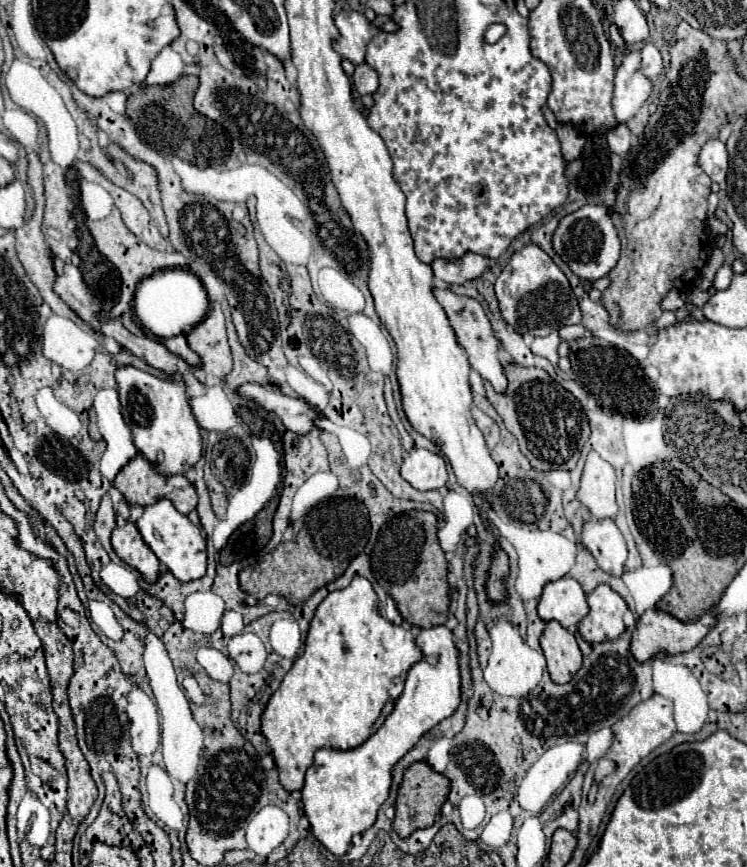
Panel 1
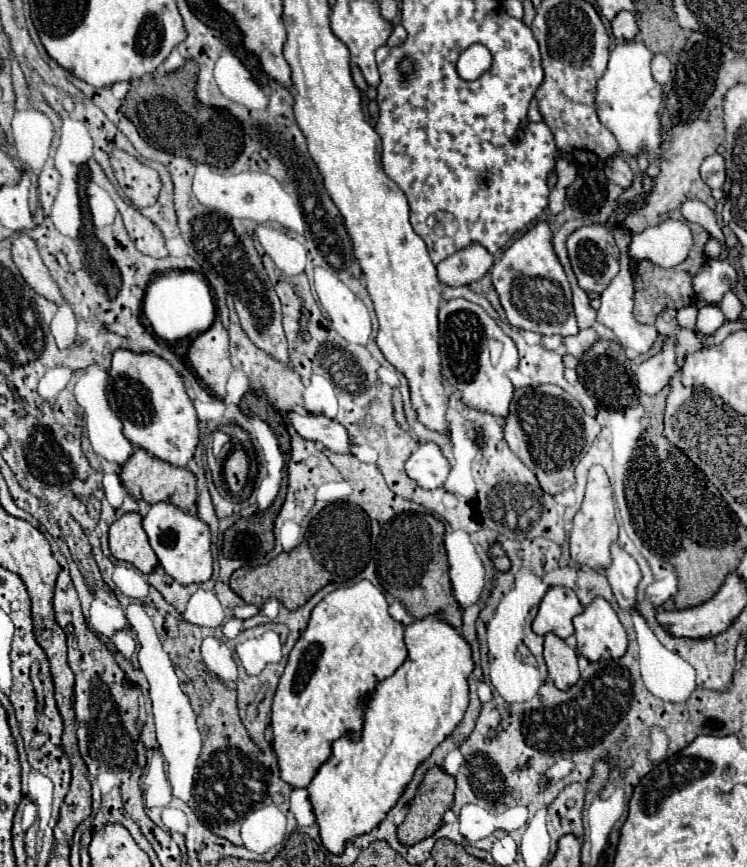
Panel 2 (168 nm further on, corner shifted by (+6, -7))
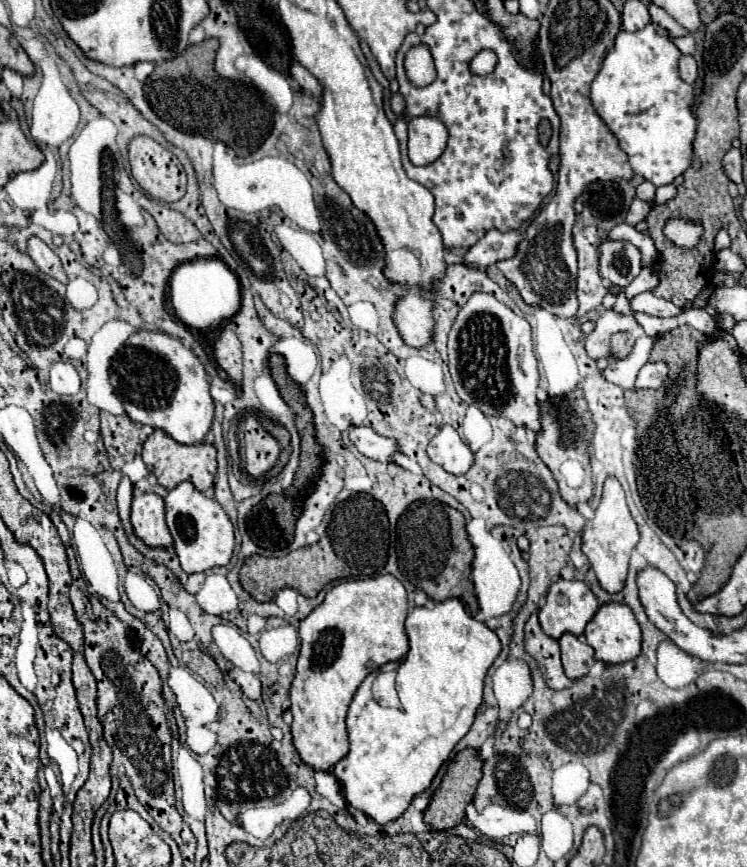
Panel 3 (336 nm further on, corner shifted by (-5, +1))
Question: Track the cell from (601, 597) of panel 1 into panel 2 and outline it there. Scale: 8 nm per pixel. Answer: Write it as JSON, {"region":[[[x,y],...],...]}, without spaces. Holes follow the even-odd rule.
{"region":[[[595,598],[573,618],[577,650],[587,660],[621,658],[627,652],[627,632],[605,598]]]}

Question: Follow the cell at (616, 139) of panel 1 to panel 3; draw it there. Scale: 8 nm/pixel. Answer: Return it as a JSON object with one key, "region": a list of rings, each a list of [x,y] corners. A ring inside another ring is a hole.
{"region":[[[644,182],[644,184],[638,186],[636,192],[638,192],[638,198],[640,198],[640,200],[644,200],[644,202],[648,202],[648,204],[654,204],[654,196],[656,196],[656,186],[654,186],[654,184]]]}

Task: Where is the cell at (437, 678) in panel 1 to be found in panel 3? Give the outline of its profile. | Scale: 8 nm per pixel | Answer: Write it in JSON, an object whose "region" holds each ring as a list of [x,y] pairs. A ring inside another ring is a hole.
{"region":[[[450,598],[444,602],[438,602],[432,608],[416,606],[404,624],[406,636],[408,636],[408,654],[398,660],[384,664],[376,672],[368,674],[366,680],[360,684],[358,692],[354,694],[354,700],[348,710],[348,736],[350,736],[350,752],[334,766],[334,774],[338,776],[344,798],[350,806],[362,810],[366,816],[374,818],[378,824],[386,824],[390,820],[396,820],[404,814],[404,810],[410,806],[410,800],[428,790],[434,776],[438,774],[440,766],[450,758],[450,752],[454,746],[468,734],[476,710],[482,704],[482,684],[488,668],[492,666],[494,658],[500,654],[502,644],[498,636],[484,624],[474,620],[466,610],[464,604],[458,598]],[[396,670],[396,690],[398,698],[404,706],[404,712],[394,708],[384,708],[376,702],[372,696],[372,682],[380,672]]]}

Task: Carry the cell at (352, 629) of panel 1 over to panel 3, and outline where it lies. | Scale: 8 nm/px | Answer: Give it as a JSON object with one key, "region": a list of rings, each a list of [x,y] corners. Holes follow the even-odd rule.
{"region":[[[377,574],[372,577],[364,579],[348,579],[332,586],[324,598],[324,602],[320,606],[316,606],[308,618],[304,618],[298,626],[298,634],[300,634],[300,656],[298,656],[298,668],[296,668],[296,676],[294,676],[294,682],[292,682],[292,688],[290,688],[290,712],[294,716],[294,722],[292,722],[292,736],[294,736],[294,746],[296,750],[300,752],[300,758],[310,764],[314,770],[332,770],[336,762],[340,762],[346,754],[348,754],[348,732],[346,732],[346,712],[348,712],[348,706],[352,702],[352,696],[354,692],[358,690],[358,686],[362,684],[362,680],[370,674],[370,672],[376,672],[382,664],[386,662],[394,662],[394,660],[400,660],[406,652],[408,652],[408,638],[404,636],[404,620],[408,616],[408,600],[406,600],[406,588],[402,586],[402,582],[398,578],[394,578],[391,574]]]}

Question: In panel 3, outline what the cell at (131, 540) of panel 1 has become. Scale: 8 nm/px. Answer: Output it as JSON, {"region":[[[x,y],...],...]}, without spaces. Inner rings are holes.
{"region":[[[142,492],[134,496],[132,526],[148,546],[166,548],[172,544],[172,536],[164,518],[164,500],[154,492]]]}

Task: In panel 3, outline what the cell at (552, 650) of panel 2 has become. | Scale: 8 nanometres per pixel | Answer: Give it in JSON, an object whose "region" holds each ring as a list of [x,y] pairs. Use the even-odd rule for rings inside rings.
{"region":[[[564,634],[560,640],[562,648],[562,666],[568,678],[578,680],[588,674],[588,668],[594,664],[594,650],[586,644],[582,636]]]}

